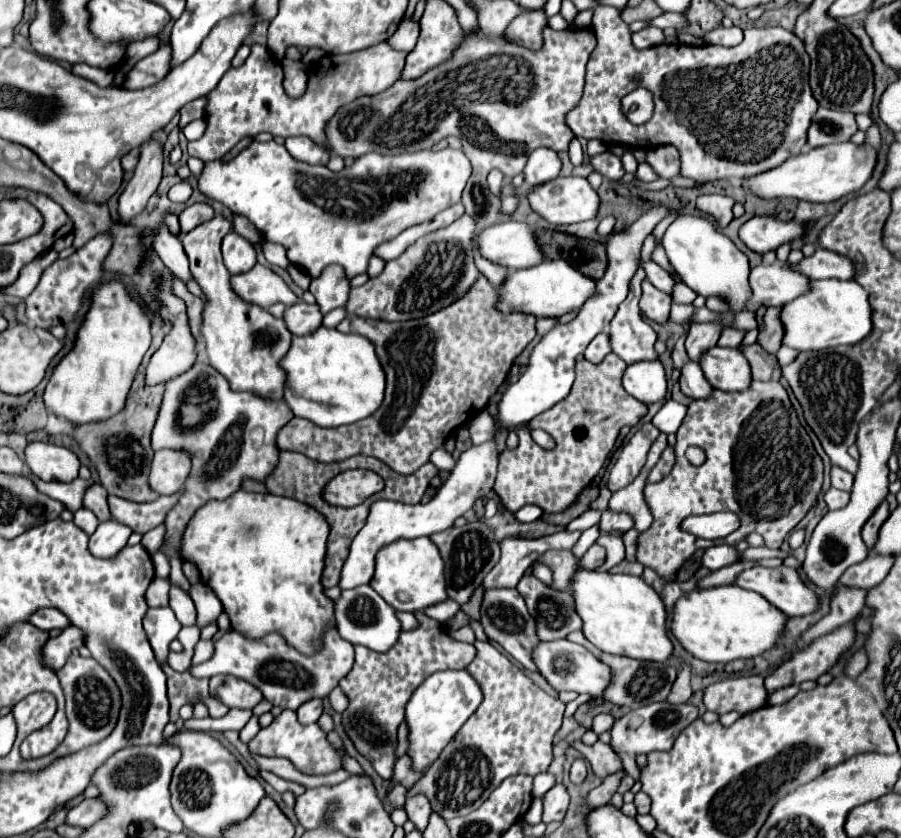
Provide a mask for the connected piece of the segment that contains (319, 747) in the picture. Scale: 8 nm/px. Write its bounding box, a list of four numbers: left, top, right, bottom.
[248,710,342,774]

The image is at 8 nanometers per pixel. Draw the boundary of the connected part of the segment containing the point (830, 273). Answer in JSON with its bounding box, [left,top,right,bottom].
[794,248,856,280]

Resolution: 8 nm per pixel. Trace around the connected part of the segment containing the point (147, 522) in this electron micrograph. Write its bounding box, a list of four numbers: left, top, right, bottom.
[108,492,182,534]

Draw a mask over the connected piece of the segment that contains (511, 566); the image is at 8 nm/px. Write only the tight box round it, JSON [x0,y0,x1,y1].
[484,532,580,588]

